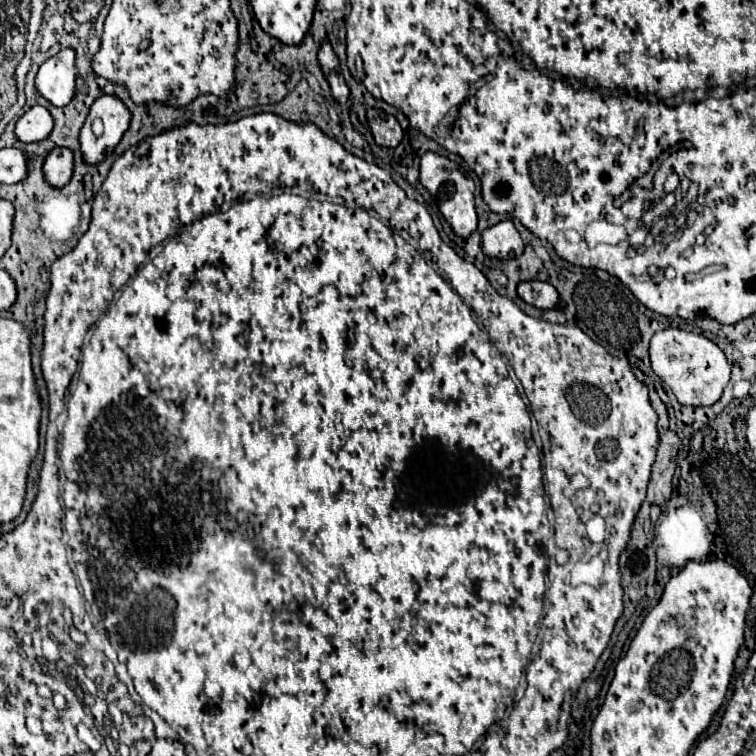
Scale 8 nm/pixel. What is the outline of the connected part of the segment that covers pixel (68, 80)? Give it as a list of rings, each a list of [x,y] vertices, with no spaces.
[[[63,48],[59,54],[45,60],[37,72],[35,86],[53,106],[67,106],[77,86],[75,50]]]

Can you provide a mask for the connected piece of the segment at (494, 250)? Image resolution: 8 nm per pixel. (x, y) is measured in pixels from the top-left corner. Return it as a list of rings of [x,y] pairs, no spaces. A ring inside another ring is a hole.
[[[503,220],[487,228],[481,236],[481,248],[489,258],[517,258],[523,252],[523,240],[511,220]]]

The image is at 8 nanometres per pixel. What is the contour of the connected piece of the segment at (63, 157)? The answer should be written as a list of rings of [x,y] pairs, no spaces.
[[[53,148],[43,164],[43,172],[51,186],[63,188],[73,176],[73,152],[69,148]]]

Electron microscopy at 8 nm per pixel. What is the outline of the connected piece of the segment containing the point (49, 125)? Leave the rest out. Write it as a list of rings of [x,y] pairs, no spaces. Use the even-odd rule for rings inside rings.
[[[33,106],[15,124],[15,134],[21,142],[39,142],[53,132],[53,116],[43,106]]]

